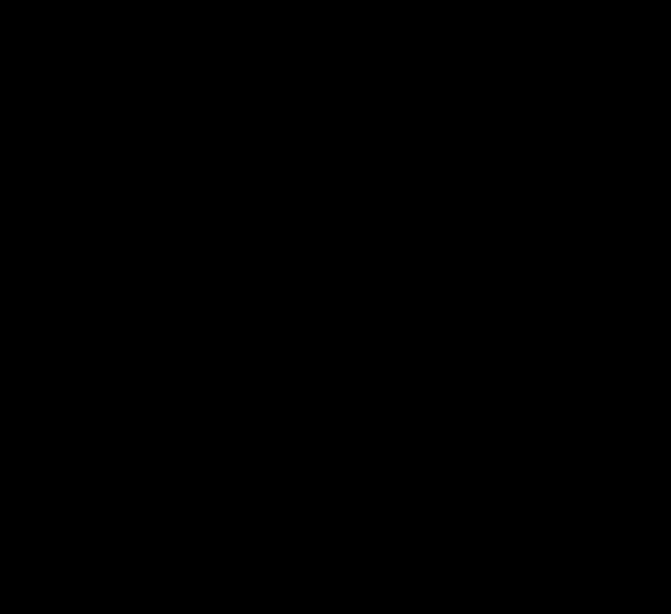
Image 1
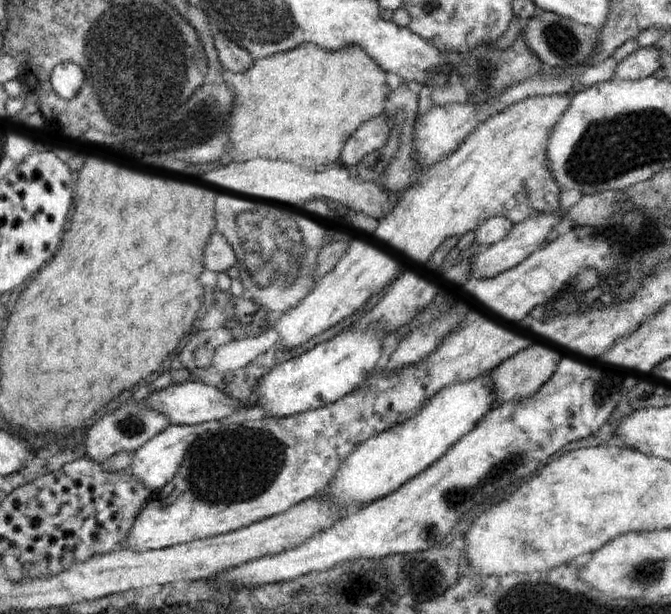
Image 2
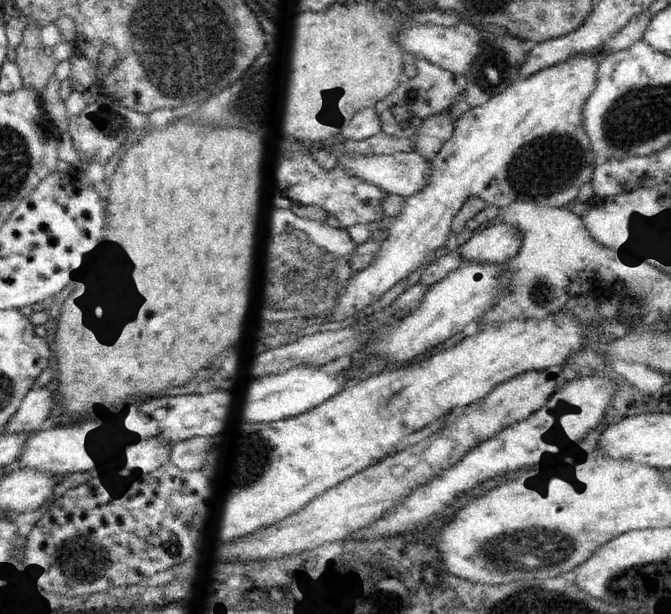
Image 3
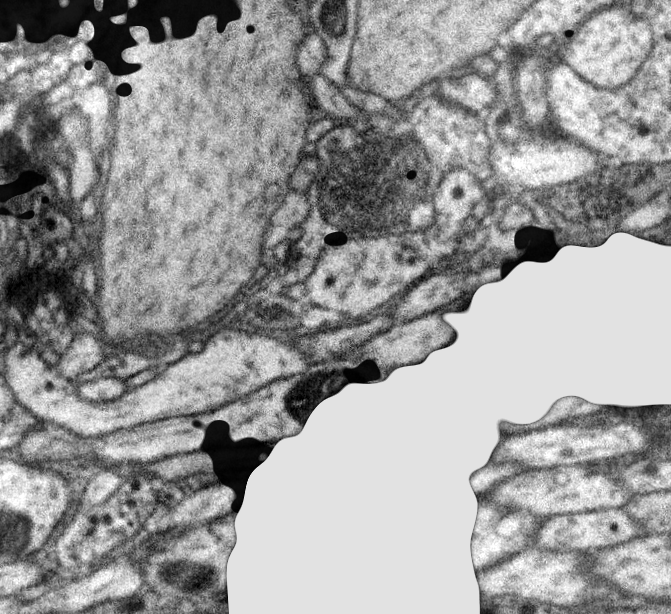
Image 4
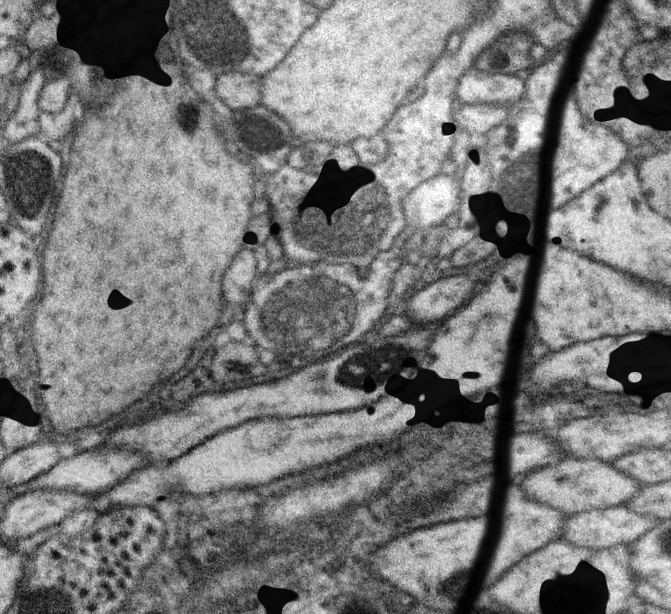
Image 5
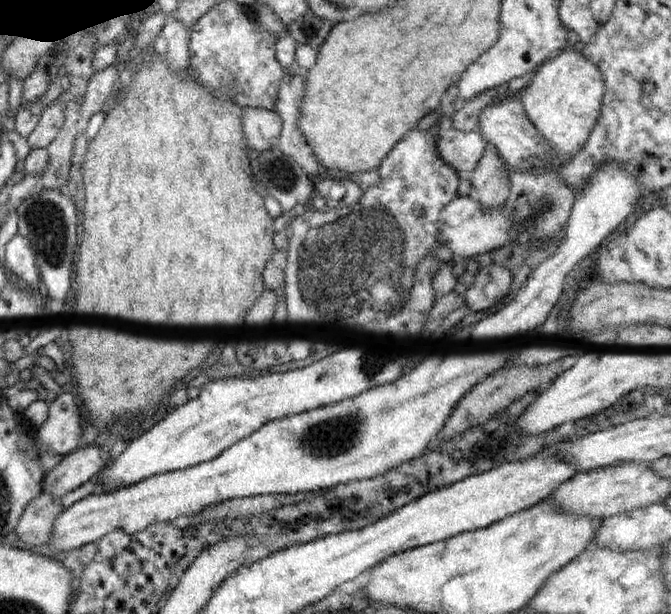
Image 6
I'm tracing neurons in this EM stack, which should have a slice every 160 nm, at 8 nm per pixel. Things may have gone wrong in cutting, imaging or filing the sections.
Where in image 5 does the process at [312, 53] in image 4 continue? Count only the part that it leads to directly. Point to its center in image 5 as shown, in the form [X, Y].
[239, 93]

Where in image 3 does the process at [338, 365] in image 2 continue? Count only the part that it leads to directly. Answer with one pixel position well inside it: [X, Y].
[272, 398]

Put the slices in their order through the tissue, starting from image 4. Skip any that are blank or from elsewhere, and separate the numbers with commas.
4, 6, 5, 3, 2

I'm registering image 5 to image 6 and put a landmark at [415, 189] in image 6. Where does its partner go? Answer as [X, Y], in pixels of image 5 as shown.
[410, 156]

